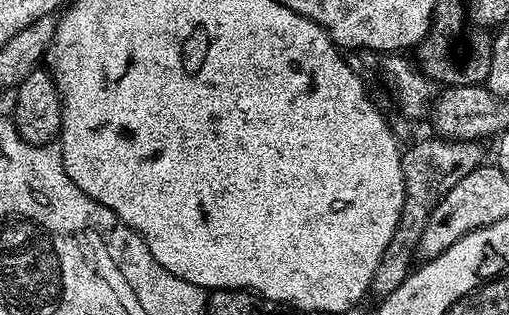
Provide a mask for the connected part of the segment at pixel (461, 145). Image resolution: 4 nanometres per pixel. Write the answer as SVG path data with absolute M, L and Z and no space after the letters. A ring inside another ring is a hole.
M429 135L424 141L419 141L411 150L403 153L403 182L405 183L405 195L401 203L401 215L397 219L397 227L393 231L393 239L389 239L389 247L385 247L385 255L381 257L381 263L377 271L373 271L370 292L377 295L376 298L388 297L405 283L408 270L412 268L411 256L416 256L421 239L421 231L425 231L425 223L429 223L429 215L433 207L437 207L439 200L469 171L473 171L478 165L484 164L483 149L478 140L458 141L448 140L445 137ZM391 265L391 277L383 277L384 271Z

